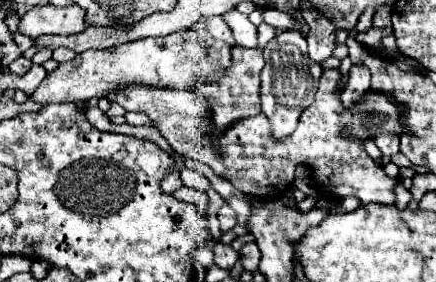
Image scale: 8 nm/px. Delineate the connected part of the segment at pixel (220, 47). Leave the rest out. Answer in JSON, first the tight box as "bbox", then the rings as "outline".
{"bbox":[30,29,230,103],"outline":[[[196,29],[178,31],[166,37],[146,37],[130,43],[116,45],[112,49],[84,51],[72,61],[60,63],[58,69],[40,83],[30,97],[36,103],[72,103],[92,97],[106,97],[110,91],[118,91],[128,83],[146,83],[154,87],[190,89],[200,77],[214,77],[214,69],[224,69],[230,63],[230,47],[224,41],[212,39]]]}

